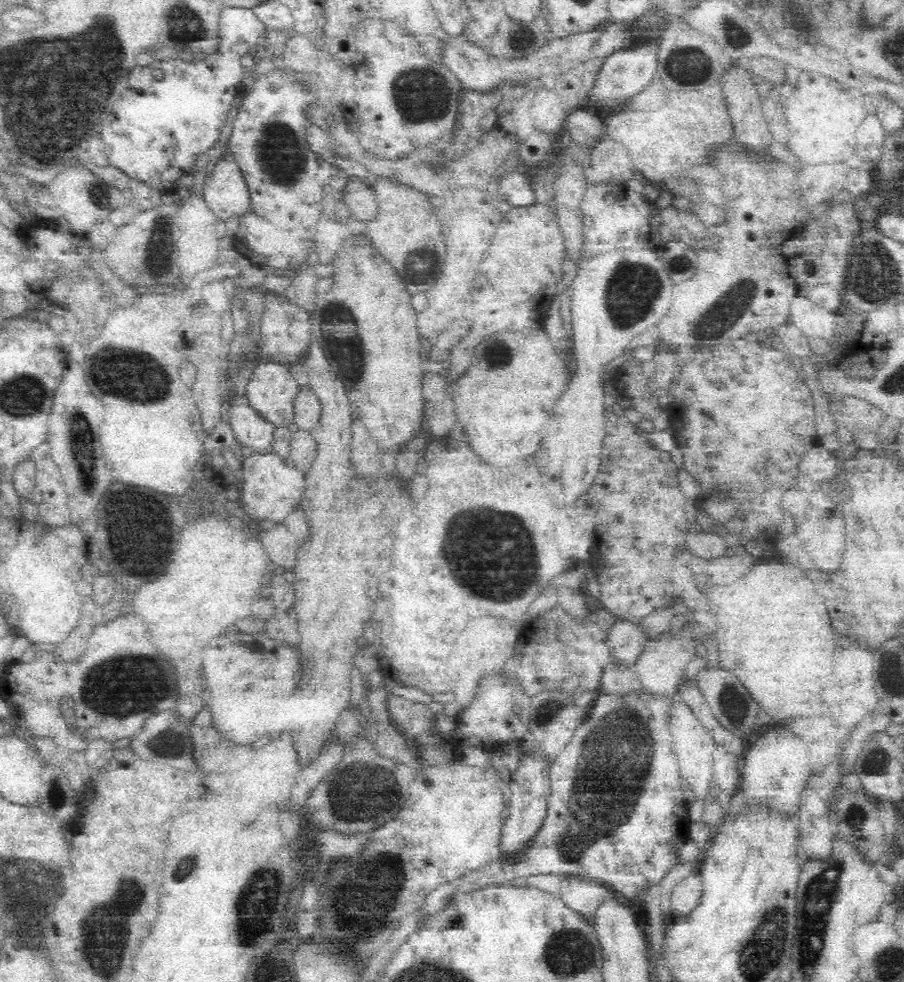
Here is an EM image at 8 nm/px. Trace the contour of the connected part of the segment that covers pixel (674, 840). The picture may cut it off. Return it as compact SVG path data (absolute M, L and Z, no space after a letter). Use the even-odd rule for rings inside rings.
M642 688L606 693L591 690L587 704L586 717L576 725L568 744L549 758L548 800L544 806L544 814L530 838L520 842L515 850L508 850L500 858L489 860L457 881L442 884L438 892L428 894L426 908L422 908L409 923L416 926L438 916L440 910L448 906L444 900L446 896L451 896L448 894L450 890L454 893L456 888L470 892L486 886L504 887L504 884L509 886L522 883L531 874L576 877L607 885L618 899L632 904L632 898L644 892L654 878L664 882L658 888L662 892L668 880L687 864L695 835L693 826L687 819L689 797L679 773L679 760L670 750L672 724L678 710L677 701L672 696L661 696Z

